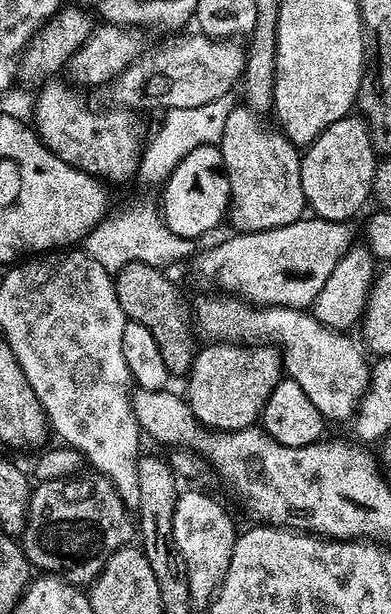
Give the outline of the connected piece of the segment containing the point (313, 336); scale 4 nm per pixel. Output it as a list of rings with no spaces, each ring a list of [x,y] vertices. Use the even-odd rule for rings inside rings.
[[[234,295],[203,297],[195,305],[193,325],[198,336],[207,343],[238,343],[241,345],[274,345],[283,358],[283,368],[290,380],[301,383],[301,391],[309,395],[313,407],[321,411],[328,422],[347,421],[354,418],[356,409],[371,382],[372,366],[363,358],[364,350],[355,346],[355,341],[346,332],[325,327],[315,318],[314,312],[306,309],[286,309],[272,305],[252,305]]]

